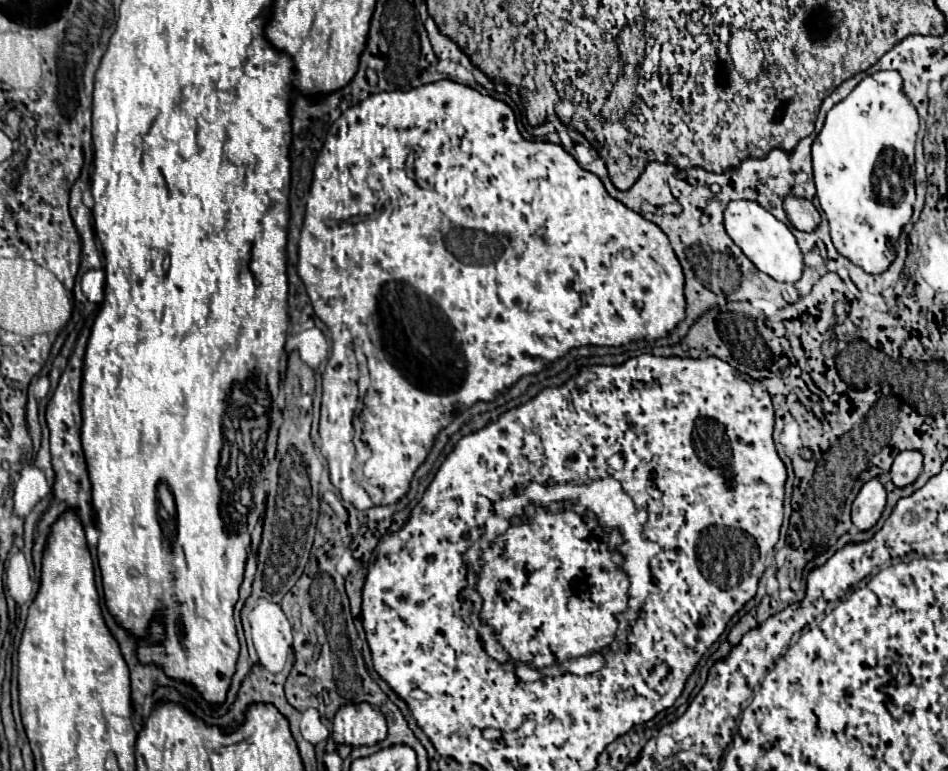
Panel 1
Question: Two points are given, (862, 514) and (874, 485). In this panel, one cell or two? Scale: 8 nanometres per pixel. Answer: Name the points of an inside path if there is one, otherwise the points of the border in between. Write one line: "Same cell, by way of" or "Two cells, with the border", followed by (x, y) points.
Same cell, by way of (875, 500)

